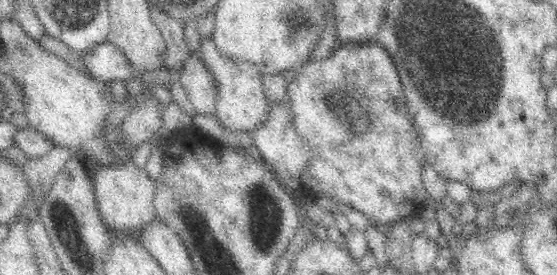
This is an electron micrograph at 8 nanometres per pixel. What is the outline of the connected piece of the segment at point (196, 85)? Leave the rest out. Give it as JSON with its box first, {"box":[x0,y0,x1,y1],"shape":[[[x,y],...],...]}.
{"box":[179,53,215,114],"shape":[[[192,53],[183,63],[179,70],[179,81],[197,114],[215,113],[214,80],[198,53]]]}

